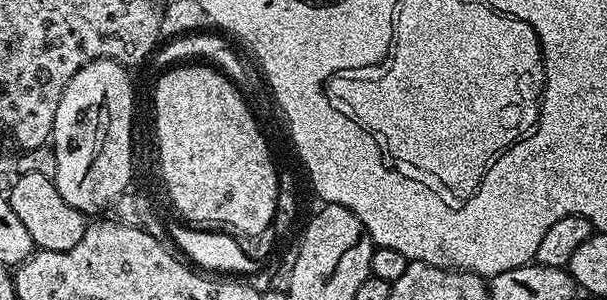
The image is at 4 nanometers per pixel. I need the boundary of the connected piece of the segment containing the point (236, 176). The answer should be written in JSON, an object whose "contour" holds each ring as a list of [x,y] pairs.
{"contour":[[[189,61],[184,65],[171,66],[162,70],[157,76],[157,88],[153,91],[153,111],[157,114],[157,159],[161,162],[161,179],[165,182],[165,191],[173,202],[173,207],[178,211],[182,220],[193,225],[216,225],[221,229],[232,229],[241,235],[261,233],[263,229],[273,226],[275,209],[277,208],[277,176],[279,168],[273,164],[273,155],[269,152],[269,143],[261,132],[255,116],[249,112],[245,104],[246,97],[239,90],[237,84],[233,83],[222,71],[216,67],[206,65],[201,61]]]}

